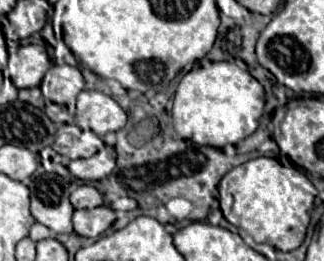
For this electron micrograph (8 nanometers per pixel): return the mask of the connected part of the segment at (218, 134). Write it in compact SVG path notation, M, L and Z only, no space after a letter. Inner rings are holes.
M229 61L209 63L205 67L191 69L179 81L173 99L173 127L185 141L223 149L223 145L235 145L255 133L263 105L263 87L249 75L249 71L243 71Z

